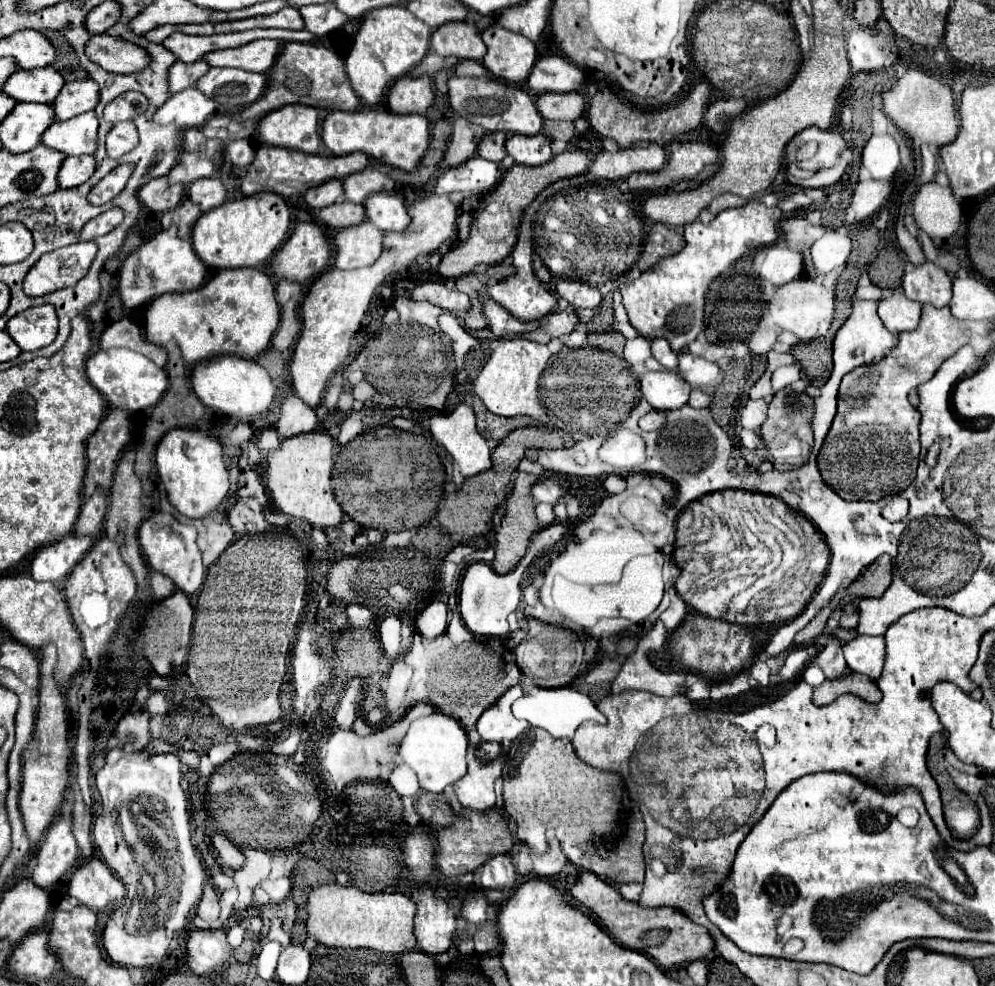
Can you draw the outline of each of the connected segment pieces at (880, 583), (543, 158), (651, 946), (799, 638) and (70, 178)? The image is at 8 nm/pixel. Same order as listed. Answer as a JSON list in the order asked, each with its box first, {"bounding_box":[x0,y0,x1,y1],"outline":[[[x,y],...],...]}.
[{"bounding_box":[852,555,892,597],"outline":[[[880,555],[874,563],[870,563],[862,577],[852,583],[852,595],[856,597],[880,597],[884,589],[892,581],[892,561],[888,555]]]},{"bounding_box":[506,133,552,165],"outline":[[[542,133],[526,137],[526,135],[512,135],[506,141],[508,155],[522,165],[542,165],[552,159],[550,139]]]},{"bounding_box":[570,871,714,969],"outline":[[[582,871],[578,875],[576,883],[570,887],[570,893],[578,903],[588,907],[600,919],[610,937],[614,937],[624,947],[652,957],[662,969],[672,969],[674,965],[702,959],[714,949],[714,939],[710,933],[702,925],[696,925],[684,911],[674,907],[640,907],[638,903],[626,901],[614,885],[608,885],[590,871]]]},{"bounding_box":[794,607,828,645],"outline":[[[824,607],[824,609],[822,609],[822,611],[820,611],[800,633],[796,633],[794,643],[796,643],[796,645],[802,645],[802,643],[810,641],[812,637],[820,635],[822,629],[824,629],[824,625],[826,625],[826,619],[828,619],[828,607]]]},{"bounding_box":[58,157,96,189],"outline":[[[66,157],[60,171],[58,171],[58,185],[60,189],[72,189],[82,185],[94,173],[96,161],[94,157]]]}]

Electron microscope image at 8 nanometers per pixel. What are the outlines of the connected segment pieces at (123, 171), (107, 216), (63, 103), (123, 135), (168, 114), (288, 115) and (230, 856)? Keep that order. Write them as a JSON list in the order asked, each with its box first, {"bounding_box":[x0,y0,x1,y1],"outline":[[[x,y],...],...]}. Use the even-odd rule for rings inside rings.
[{"bounding_box":[88,163,134,205],"outline":[[[124,163],[120,167],[116,167],[112,173],[108,173],[90,193],[88,193],[88,203],[90,205],[104,205],[108,201],[112,201],[126,185],[126,181],[130,179],[134,165]]]},{"bounding_box":[80,209,122,241],"outline":[[[110,209],[98,217],[94,217],[92,221],[88,221],[82,231],[80,231],[80,241],[94,241],[96,237],[102,237],[106,233],[110,233],[120,221],[122,221],[122,211],[120,209]]]},{"bounding_box":[50,81,98,121],"outline":[[[94,81],[66,83],[60,95],[50,103],[54,107],[54,121],[68,121],[80,113],[92,111],[98,103],[98,85]]]},{"bounding_box":[106,121,138,159],"outline":[[[130,121],[118,123],[110,129],[106,137],[106,155],[110,159],[118,159],[124,153],[132,151],[134,145],[138,145],[138,133]]]},{"bounding_box":[154,87,216,129],"outline":[[[190,87],[172,95],[162,109],[154,113],[154,123],[168,125],[174,123],[180,129],[202,127],[206,119],[216,111],[216,103],[202,95],[198,89]]]},{"bounding_box":[258,105,318,153],"outline":[[[286,105],[264,115],[258,123],[258,143],[318,153],[318,111],[306,105]]]},{"bounding_box":[212,833,244,869],"outline":[[[220,833],[214,835],[212,843],[214,843],[214,847],[216,847],[216,851],[218,851],[218,855],[220,855],[220,859],[222,859],[222,863],[224,863],[226,867],[230,867],[230,869],[240,869],[240,867],[242,867],[244,855],[242,855],[240,849],[238,849],[236,845],[232,845],[224,835],[220,835]]]}]

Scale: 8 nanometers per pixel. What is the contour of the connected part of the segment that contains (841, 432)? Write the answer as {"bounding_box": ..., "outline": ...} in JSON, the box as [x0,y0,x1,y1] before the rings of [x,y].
{"bounding_box":[818,305,974,501],"outline":[[[922,305],[922,317],[914,331],[904,331],[898,337],[898,345],[892,349],[888,357],[880,363],[868,363],[852,369],[844,375],[840,391],[838,391],[838,411],[832,421],[832,427],[824,439],[824,445],[818,453],[818,469],[826,485],[830,485],[844,501],[880,501],[888,495],[902,493],[914,479],[920,455],[920,411],[914,409],[908,401],[908,393],[930,381],[940,365],[952,357],[958,349],[972,341],[974,331],[972,321],[956,319],[950,313],[950,307],[936,309],[934,305]]]}

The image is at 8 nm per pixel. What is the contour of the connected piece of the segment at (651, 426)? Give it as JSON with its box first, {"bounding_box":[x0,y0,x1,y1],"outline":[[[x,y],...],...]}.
{"bounding_box":[638,409,666,431],"outline":[[[652,409],[652,411],[646,413],[644,417],[640,417],[638,425],[640,425],[642,431],[656,431],[656,429],[660,429],[660,427],[664,425],[664,421],[666,421],[666,411],[656,411],[656,409]]]}

